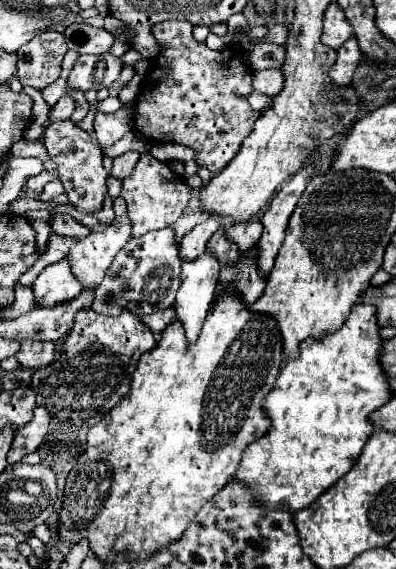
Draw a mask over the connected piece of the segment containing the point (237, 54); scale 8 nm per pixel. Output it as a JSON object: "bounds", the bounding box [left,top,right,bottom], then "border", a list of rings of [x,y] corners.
{"bounds":[133,21,259,175],"border":[[[163,21],[153,25],[151,33],[161,45],[161,53],[155,57],[153,69],[147,75],[147,87],[133,103],[135,129],[151,143],[179,143],[195,151],[193,161],[199,167],[209,169],[211,175],[219,173],[239,151],[243,139],[253,129],[259,111],[251,109],[247,97],[253,93],[253,71],[247,63],[247,55],[239,45],[225,45],[221,51],[209,49],[205,43],[193,39],[193,27],[187,21]]]}

